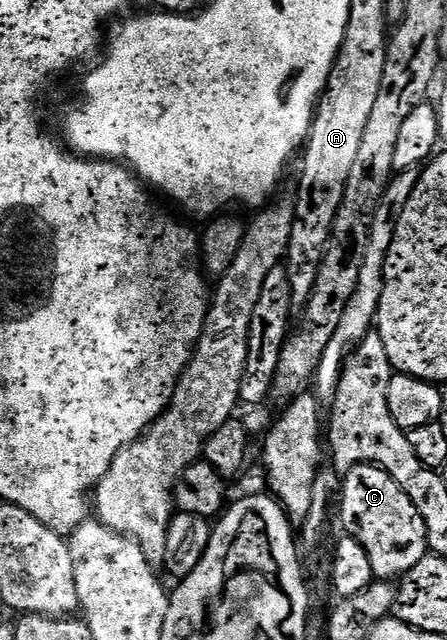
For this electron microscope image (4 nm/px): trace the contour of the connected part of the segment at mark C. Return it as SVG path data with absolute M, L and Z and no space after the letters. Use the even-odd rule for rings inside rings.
M359 464L345 471L343 478L346 479L342 482L342 518L358 525L348 530L349 537L357 538L367 550L375 572L381 571L387 562L395 576L405 574L428 553L424 520L416 504L408 500L400 484L381 466Z

